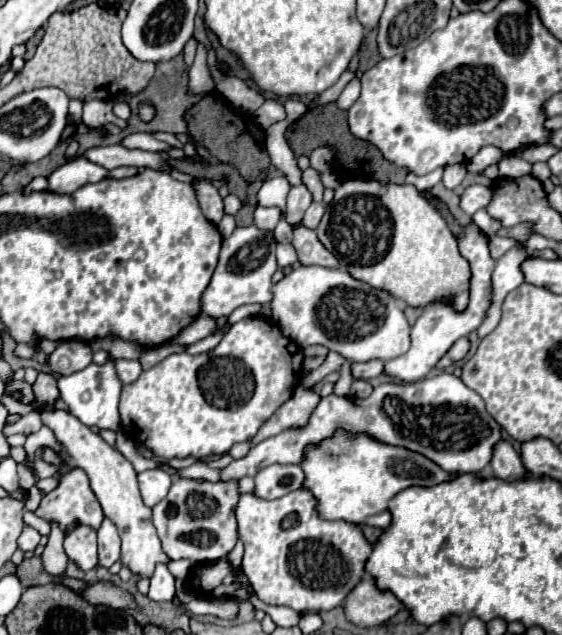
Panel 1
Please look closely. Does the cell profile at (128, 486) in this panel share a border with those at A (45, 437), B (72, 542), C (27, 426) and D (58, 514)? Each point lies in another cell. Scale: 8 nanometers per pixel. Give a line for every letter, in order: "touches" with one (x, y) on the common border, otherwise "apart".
A: touches (60, 443)
B: apart
C: touches (41, 418)
D: touches (91, 489)

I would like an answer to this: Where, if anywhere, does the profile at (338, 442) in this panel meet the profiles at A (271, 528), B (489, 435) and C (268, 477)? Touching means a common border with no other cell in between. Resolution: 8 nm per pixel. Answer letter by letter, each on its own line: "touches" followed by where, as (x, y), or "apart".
A: touches (323, 516)
B: touches (381, 443)
C: touches (304, 474)

